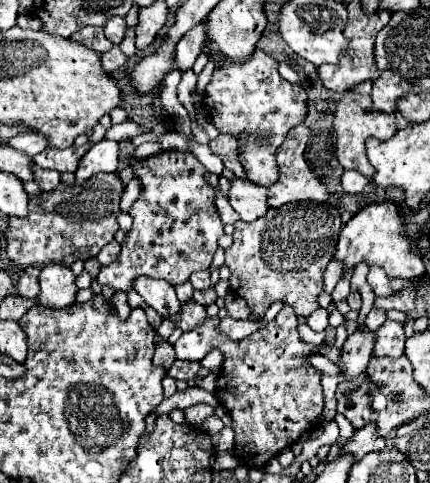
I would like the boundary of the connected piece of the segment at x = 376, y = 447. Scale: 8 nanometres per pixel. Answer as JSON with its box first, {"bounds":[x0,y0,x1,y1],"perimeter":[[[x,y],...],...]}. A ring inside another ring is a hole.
{"bounds":[338,427,386,461],"perimeter":[[[362,427],[362,431],[354,431],[354,435],[350,437],[350,443],[348,441],[344,443],[338,457],[352,455],[354,461],[358,461],[362,459],[362,455],[372,451],[382,451],[382,449],[386,449],[386,441],[374,439],[374,427]]]}

